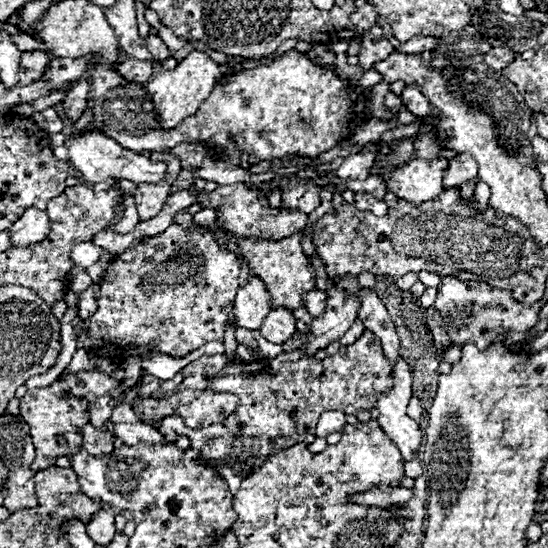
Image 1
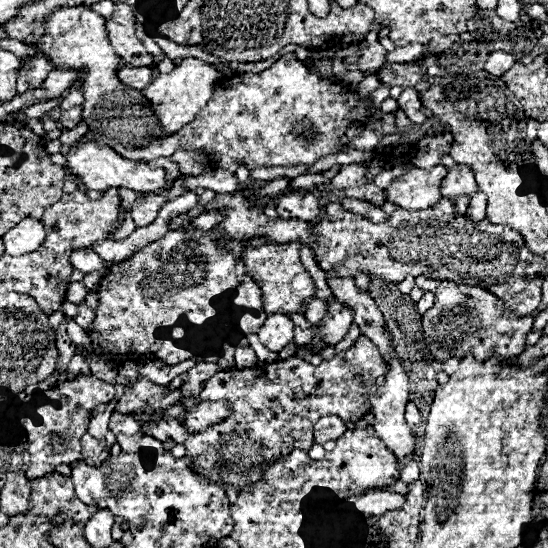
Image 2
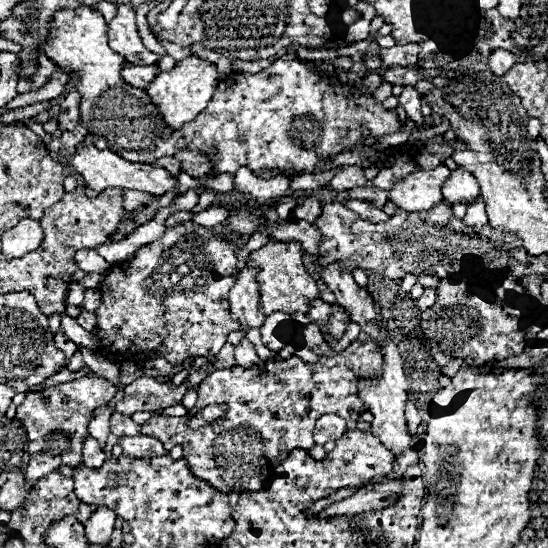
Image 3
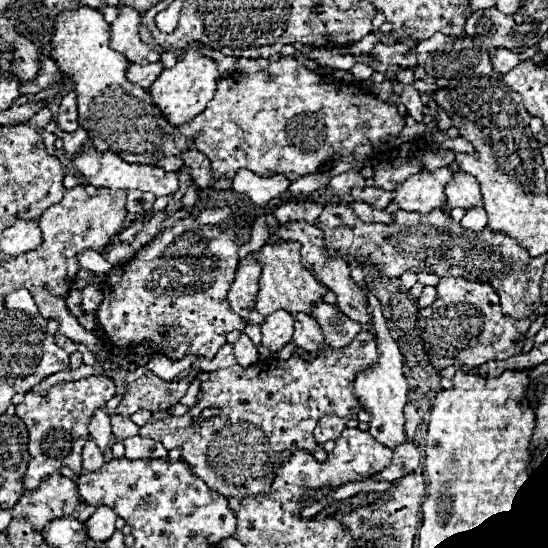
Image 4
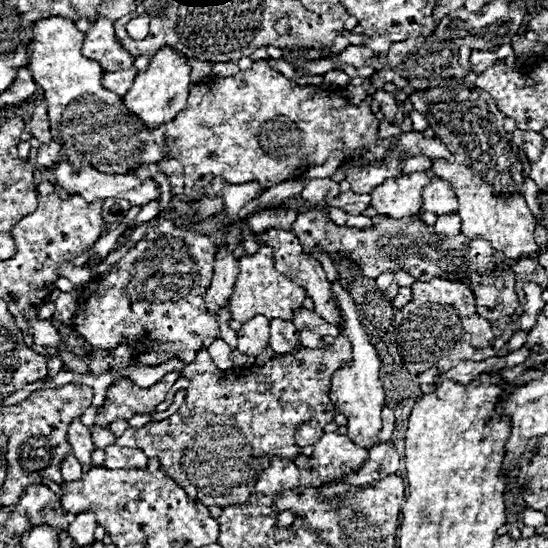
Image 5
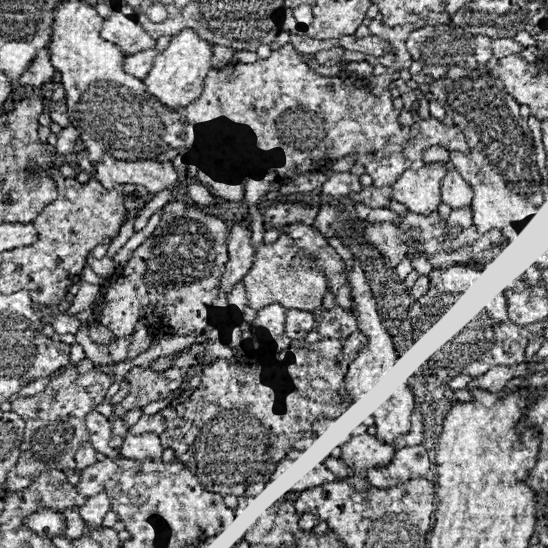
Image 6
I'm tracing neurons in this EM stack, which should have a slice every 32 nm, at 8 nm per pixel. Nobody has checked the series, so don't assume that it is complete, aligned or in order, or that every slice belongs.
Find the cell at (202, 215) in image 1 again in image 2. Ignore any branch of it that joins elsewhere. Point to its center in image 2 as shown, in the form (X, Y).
(207, 220)

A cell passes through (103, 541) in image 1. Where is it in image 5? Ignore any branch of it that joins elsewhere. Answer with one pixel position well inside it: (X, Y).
(82, 531)

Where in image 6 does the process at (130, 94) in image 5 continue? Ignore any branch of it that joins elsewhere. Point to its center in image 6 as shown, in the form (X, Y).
(176, 80)

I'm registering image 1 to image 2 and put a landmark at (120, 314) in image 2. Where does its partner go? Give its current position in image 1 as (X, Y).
(123, 307)

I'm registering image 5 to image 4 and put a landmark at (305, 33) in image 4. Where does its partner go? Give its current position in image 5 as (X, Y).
(276, 38)

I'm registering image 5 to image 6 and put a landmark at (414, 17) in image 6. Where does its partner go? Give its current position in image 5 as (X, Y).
(395, 28)

